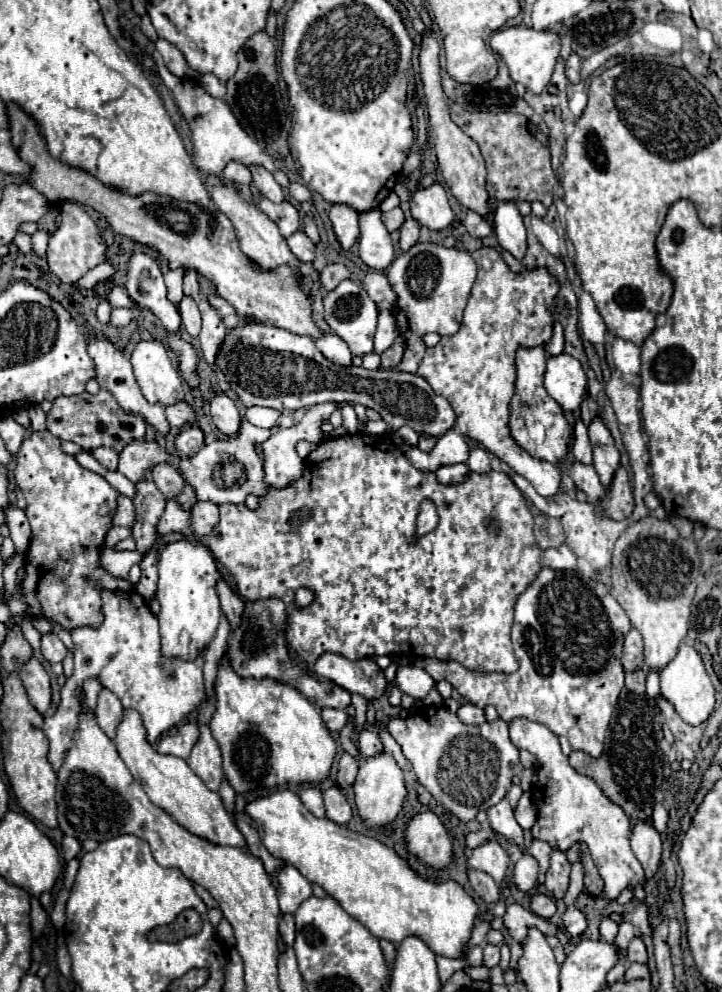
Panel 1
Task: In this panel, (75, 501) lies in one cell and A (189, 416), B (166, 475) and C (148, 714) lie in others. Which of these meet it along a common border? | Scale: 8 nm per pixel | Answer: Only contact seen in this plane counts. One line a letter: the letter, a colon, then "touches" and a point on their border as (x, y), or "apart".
A: apart
B: apart
C: touches (100, 608)

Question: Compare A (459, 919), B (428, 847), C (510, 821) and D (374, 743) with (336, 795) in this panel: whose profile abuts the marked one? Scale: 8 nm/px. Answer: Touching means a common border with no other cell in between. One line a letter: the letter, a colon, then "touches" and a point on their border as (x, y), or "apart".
A: touches (335, 822)
B: apart
C: apart
D: apart

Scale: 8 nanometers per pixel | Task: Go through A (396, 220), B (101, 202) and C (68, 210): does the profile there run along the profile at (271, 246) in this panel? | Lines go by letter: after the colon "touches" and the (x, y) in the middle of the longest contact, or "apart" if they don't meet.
A: apart
B: touches (234, 231)
C: apart

